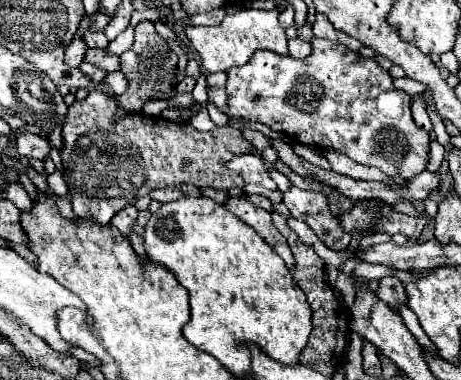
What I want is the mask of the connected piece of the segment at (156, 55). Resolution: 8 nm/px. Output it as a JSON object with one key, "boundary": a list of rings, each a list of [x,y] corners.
{"boundary":[[[140,22],[136,26],[134,46],[120,54],[120,72],[128,80],[128,90],[118,96],[120,106],[128,114],[140,114],[144,104],[150,100],[164,100],[166,94],[172,94],[176,88],[176,54],[172,54],[168,40],[164,40],[152,22]]]}

